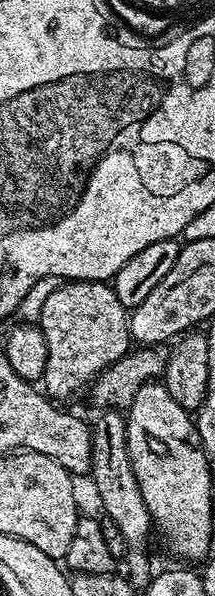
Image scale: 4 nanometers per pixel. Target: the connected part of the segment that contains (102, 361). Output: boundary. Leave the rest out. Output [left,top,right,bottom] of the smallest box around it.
[37,281,133,399]

